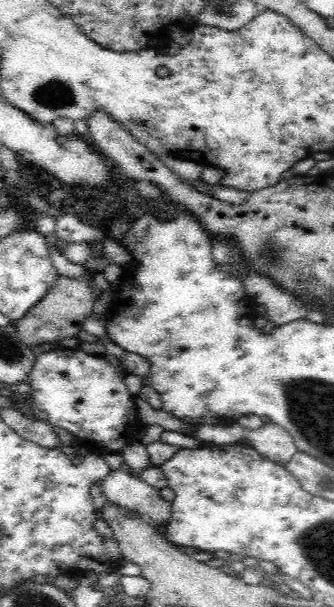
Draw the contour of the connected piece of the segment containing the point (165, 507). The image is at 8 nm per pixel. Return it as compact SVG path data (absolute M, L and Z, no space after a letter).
M122 470L111 471L102 480L102 492L113 505L138 511L155 526L165 525L172 517L172 502L160 496L160 489Z

